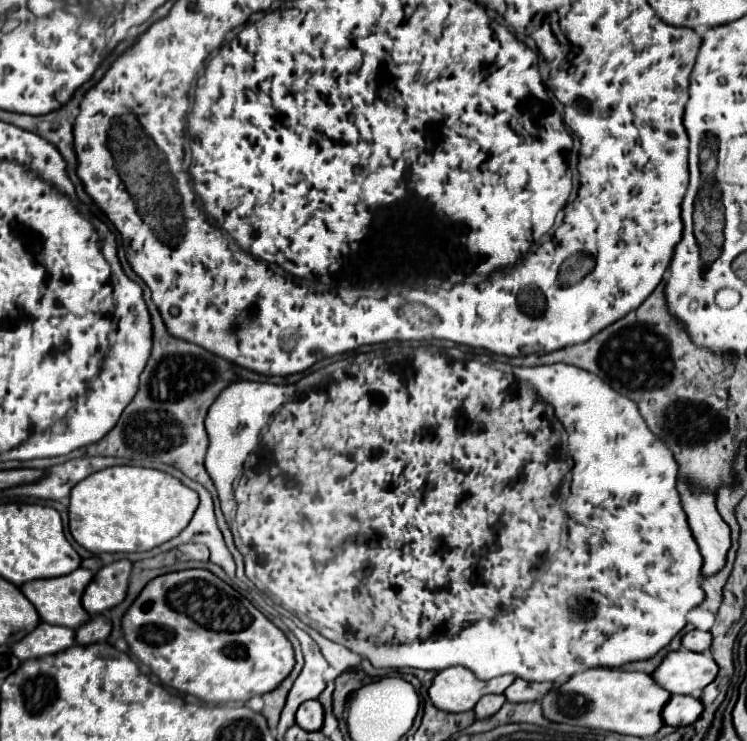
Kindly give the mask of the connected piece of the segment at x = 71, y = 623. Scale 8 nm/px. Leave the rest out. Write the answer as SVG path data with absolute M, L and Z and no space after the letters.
M76 569L76 571L72 571L68 575L62 575L62 577L28 581L20 589L28 597L28 601L36 607L36 611L38 611L38 615L40 615L42 621L76 629L76 627L80 627L80 623L86 623L90 619L90 615L84 611L82 601L80 601L82 593L84 593L84 587L90 583L90 579L92 579L92 571L88 571L88 569Z

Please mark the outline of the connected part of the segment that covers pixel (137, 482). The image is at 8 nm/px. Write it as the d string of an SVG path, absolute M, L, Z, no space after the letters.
M116 465L76 483L70 495L70 533L92 553L150 551L176 537L192 519L198 495L180 479L146 467Z

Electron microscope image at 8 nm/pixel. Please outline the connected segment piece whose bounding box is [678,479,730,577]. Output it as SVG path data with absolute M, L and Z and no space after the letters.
M678 479L678 491L682 495L682 505L684 505L684 511L688 515L688 525L692 529L692 535L700 547L702 557L704 557L702 577L712 577L726 565L726 553L730 549L730 527L722 521L722 517L716 509L716 499L712 493L692 491L682 479Z

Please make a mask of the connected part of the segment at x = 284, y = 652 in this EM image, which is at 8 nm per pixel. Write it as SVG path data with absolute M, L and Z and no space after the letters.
M208 569L172 571L152 579L124 613L122 633L140 673L192 705L244 705L262 714L262 695L294 667L288 637Z

